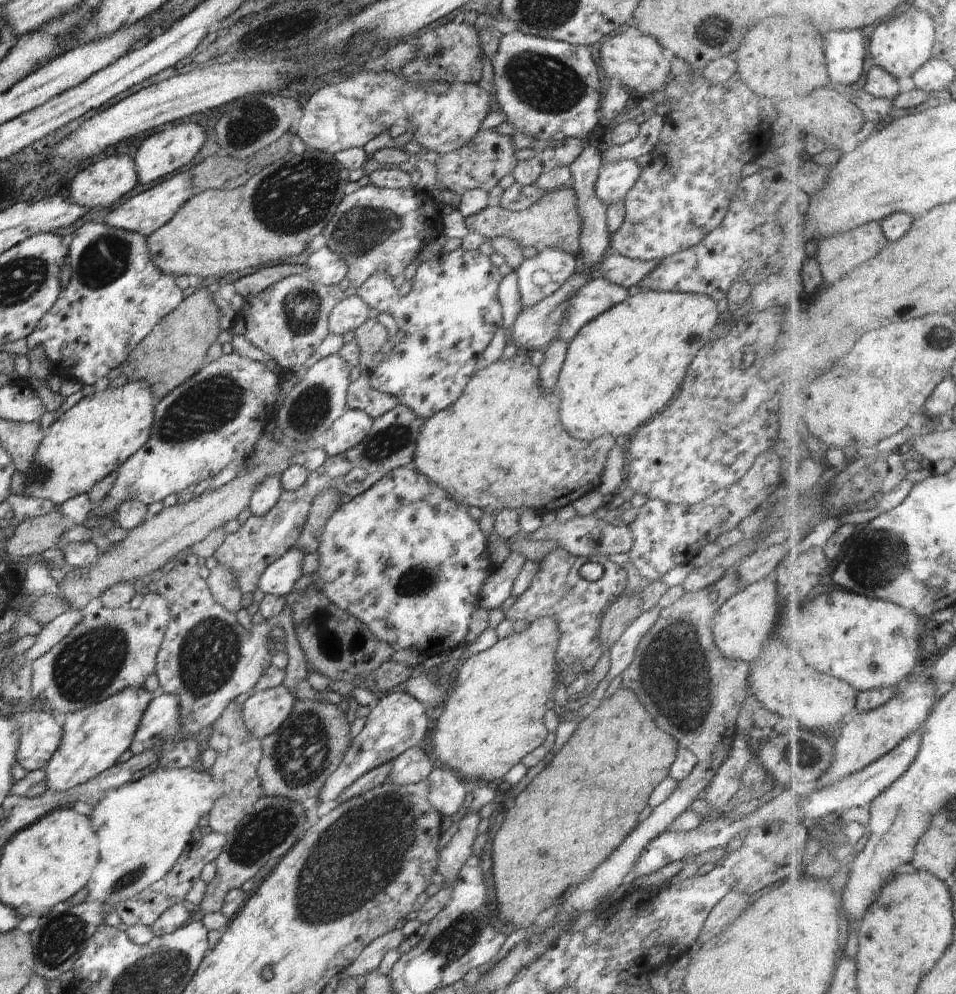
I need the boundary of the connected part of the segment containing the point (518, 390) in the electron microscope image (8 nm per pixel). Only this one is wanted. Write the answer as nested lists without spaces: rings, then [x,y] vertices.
[[[520,351],[508,360],[500,358],[475,372],[462,396],[450,408],[434,413],[425,421],[411,466],[431,483],[446,489],[458,504],[478,506],[494,518],[504,509],[530,508],[539,515],[558,511],[598,488],[608,452],[616,446],[612,435],[591,441],[571,437],[560,420],[560,409],[560,396],[556,391],[549,393],[542,388],[539,367],[530,358]]]

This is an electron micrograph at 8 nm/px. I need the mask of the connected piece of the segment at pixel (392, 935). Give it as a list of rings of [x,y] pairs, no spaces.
[[[394,929],[373,940],[360,956],[342,972],[344,977],[365,977],[380,966],[382,959],[389,950],[397,950],[404,942],[405,936],[400,929]]]

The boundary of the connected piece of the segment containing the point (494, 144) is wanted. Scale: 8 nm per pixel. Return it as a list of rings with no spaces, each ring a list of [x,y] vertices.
[[[496,128],[480,129],[473,136],[472,142],[461,149],[445,153],[445,156],[436,162],[437,182],[442,182],[445,188],[454,194],[462,194],[470,189],[482,189],[488,193],[501,178],[511,174],[518,162],[514,157],[516,151],[510,135],[499,134]]]

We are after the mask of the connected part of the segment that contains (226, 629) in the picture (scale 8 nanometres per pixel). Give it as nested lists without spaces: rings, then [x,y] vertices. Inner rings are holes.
[[[186,551],[158,575],[153,586],[170,605],[170,620],[156,657],[155,674],[159,680],[159,690],[167,695],[177,696],[181,712],[181,733],[185,737],[196,736],[202,728],[214,724],[228,703],[236,696],[246,694],[248,690],[255,688],[262,673],[272,666],[271,658],[274,651],[268,643],[271,635],[277,632],[271,629],[266,619],[252,625],[250,630],[242,627],[236,621],[235,613],[228,612],[213,599],[206,579],[200,577],[198,571],[197,555]]]

